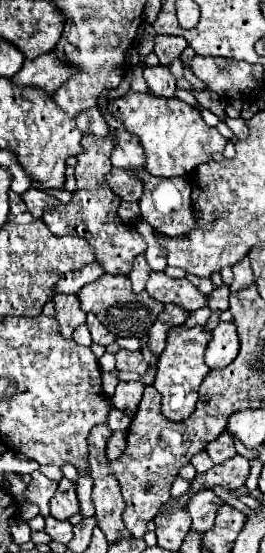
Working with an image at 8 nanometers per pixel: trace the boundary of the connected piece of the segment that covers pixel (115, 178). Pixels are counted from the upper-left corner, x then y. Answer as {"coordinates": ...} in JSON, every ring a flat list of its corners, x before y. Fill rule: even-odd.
{"coordinates":[[114,167,108,175,106,181,110,185,110,189,124,201,140,201,142,197,142,185,140,179,132,173,132,171,124,171]]}

